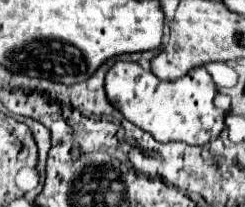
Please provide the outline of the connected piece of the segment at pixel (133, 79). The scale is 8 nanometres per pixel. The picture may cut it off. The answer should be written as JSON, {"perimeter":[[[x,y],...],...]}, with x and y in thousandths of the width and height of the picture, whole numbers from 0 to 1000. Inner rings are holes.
{"perimeter":[[[478,295],[429,382],[429,440],[445,488],[486,527],[518,585],[567,604],[616,643],[641,681],[747,681],[763,700],[837,700],[894,662],[918,614],[927,536],[869,507],[886,420],[845,333],[788,333],[731,391],[657,391],[567,304]]]}

